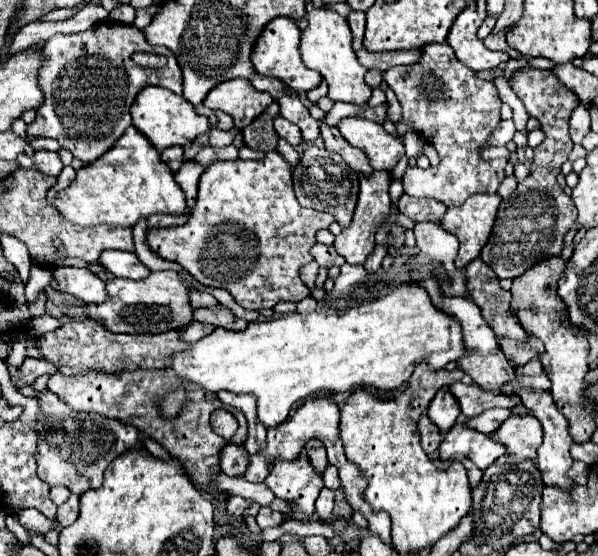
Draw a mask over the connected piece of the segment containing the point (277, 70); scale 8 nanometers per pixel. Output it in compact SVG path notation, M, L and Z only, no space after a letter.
M276 18L268 28L264 28L264 36L256 42L256 52L252 52L252 64L258 74L280 78L284 84L288 84L296 92L308 92L320 86L322 76L316 70L306 68L306 64L300 60L300 28L292 18Z

